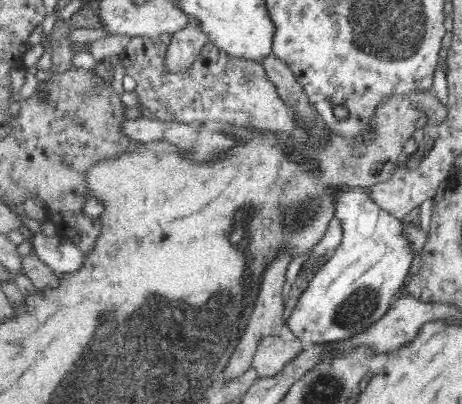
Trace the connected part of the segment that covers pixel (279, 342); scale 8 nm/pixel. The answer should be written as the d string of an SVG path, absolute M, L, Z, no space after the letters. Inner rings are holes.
M267 336L259 341L257 347L256 355L254 356L252 362L252 368L257 370L259 378L273 377L277 375L283 368L287 366L303 351L303 345L299 340L295 341L285 341L279 336Z

